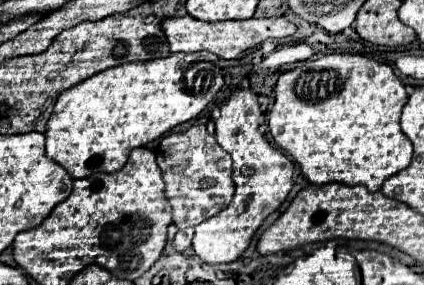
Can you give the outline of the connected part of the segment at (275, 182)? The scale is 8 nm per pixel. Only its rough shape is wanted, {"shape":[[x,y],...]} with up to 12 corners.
{"shape":[[251,89],[233,93],[215,139],[235,195],[195,227],[209,265],[239,259],[293,187],[293,161],[257,129]]}

